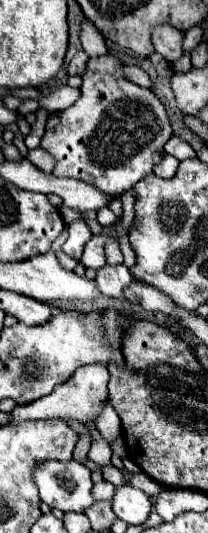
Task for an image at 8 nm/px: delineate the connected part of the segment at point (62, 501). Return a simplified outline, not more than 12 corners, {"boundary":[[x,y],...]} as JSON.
{"boundary":[[44,461],[34,467],[40,499],[60,511],[94,503],[90,469]]}

